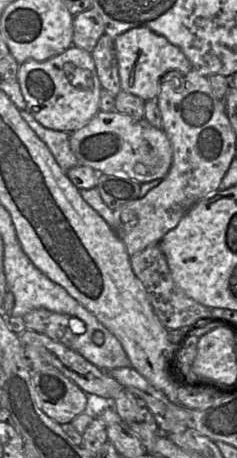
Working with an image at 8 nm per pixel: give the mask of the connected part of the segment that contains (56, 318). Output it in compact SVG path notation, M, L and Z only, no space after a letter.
M34 309L23 316L26 329L47 335L54 341L60 342L72 349L74 334L69 326L72 316L49 311Z

